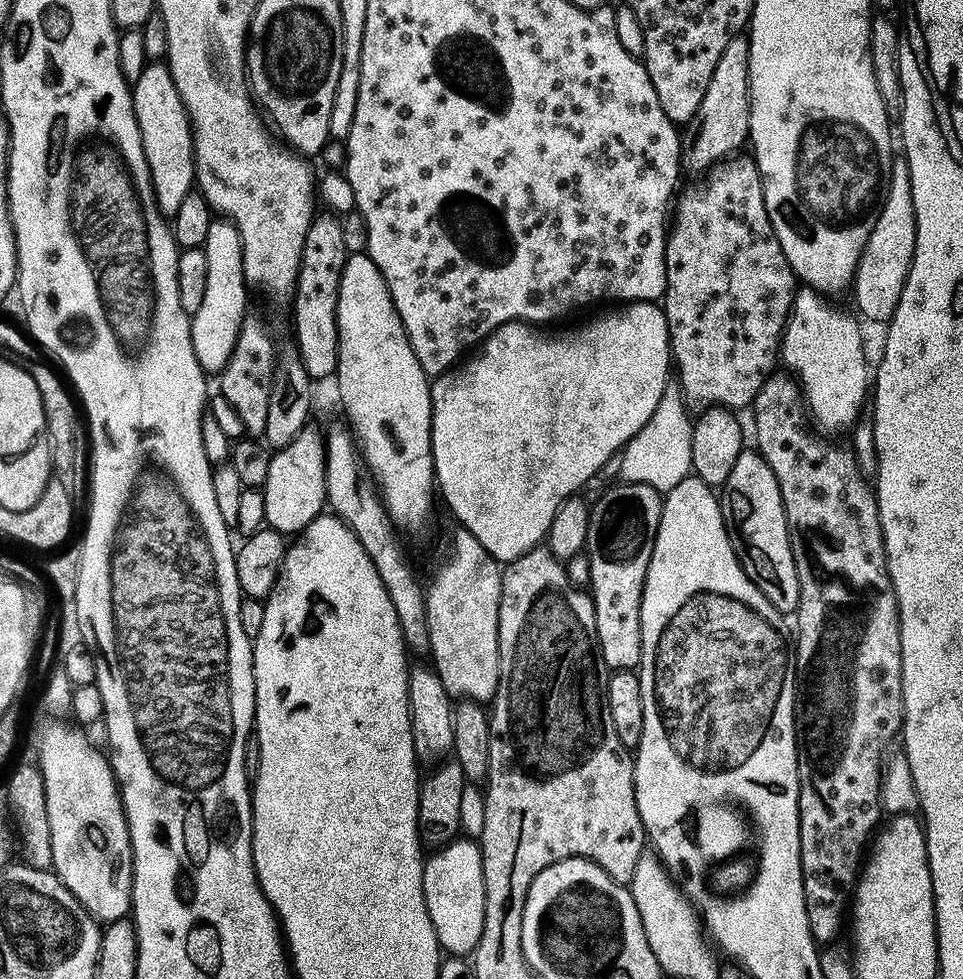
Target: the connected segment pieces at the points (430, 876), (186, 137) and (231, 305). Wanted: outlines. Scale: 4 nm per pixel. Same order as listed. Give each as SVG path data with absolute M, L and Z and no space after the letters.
M457 838L437 847L433 852L436 853L424 861L424 897L430 922L434 922L434 934L447 955L471 957L482 938L482 922L486 922L486 882L480 845L472 838Z
M150 62L138 74L131 85L134 118L138 122L138 134L142 134L142 150L150 166L150 178L156 195L156 205L165 218L172 217L182 206L182 198L193 191L196 183L196 159L192 145L192 124L174 86L167 63Z
M213 219L204 243L206 254L206 291L198 310L191 313L192 341L194 354L205 373L219 374L230 362L242 322L249 315L248 295L250 289L244 280L244 259L242 258L242 238L230 221Z

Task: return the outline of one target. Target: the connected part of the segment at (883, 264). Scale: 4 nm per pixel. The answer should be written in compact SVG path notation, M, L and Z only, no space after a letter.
M902 152L895 153L891 164L891 182L880 207L878 221L870 232L853 276L852 291L857 313L865 320L888 323L902 296L917 242L917 220L914 218L913 191L910 190L909 162Z

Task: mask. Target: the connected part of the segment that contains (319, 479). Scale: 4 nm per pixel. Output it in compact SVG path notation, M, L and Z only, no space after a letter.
M315 426L304 428L290 442L282 448L277 448L270 455L270 470L266 473L266 482L263 486L264 494L264 524L281 534L299 534L303 532L310 522L314 522L316 516L325 511L327 501L326 486L327 468L327 446L325 444L325 433Z

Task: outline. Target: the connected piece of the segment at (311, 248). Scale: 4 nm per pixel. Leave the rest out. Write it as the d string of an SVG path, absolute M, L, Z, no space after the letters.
M332 214L317 215L308 227L306 242L300 259L300 273L292 304L292 324L296 327L294 343L306 366L306 374L320 382L335 377L338 366L338 290L342 282L342 270L346 266L350 249L344 241L344 228Z

